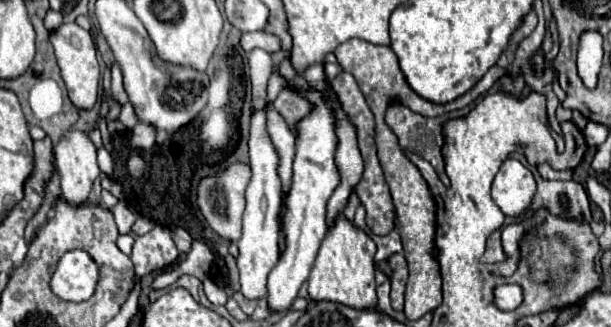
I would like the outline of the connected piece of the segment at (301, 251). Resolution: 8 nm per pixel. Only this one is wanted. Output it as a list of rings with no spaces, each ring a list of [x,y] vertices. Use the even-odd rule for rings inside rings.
[[[298,75],[292,83],[294,89],[300,87],[300,93],[308,97],[314,103],[314,111],[304,117],[298,123],[298,135],[296,135],[296,157],[294,157],[294,175],[292,175],[292,189],[286,197],[286,213],[282,217],[284,235],[286,235],[286,251],[280,255],[278,265],[272,269],[268,277],[268,301],[272,311],[284,311],[290,309],[302,283],[308,279],[310,269],[316,261],[320,243],[328,231],[326,227],[326,209],[328,197],[332,195],[332,189],[340,183],[340,175],[336,173],[334,163],[334,151],[336,151],[336,133],[332,125],[332,113],[328,113],[328,105],[304,85],[302,75]]]

